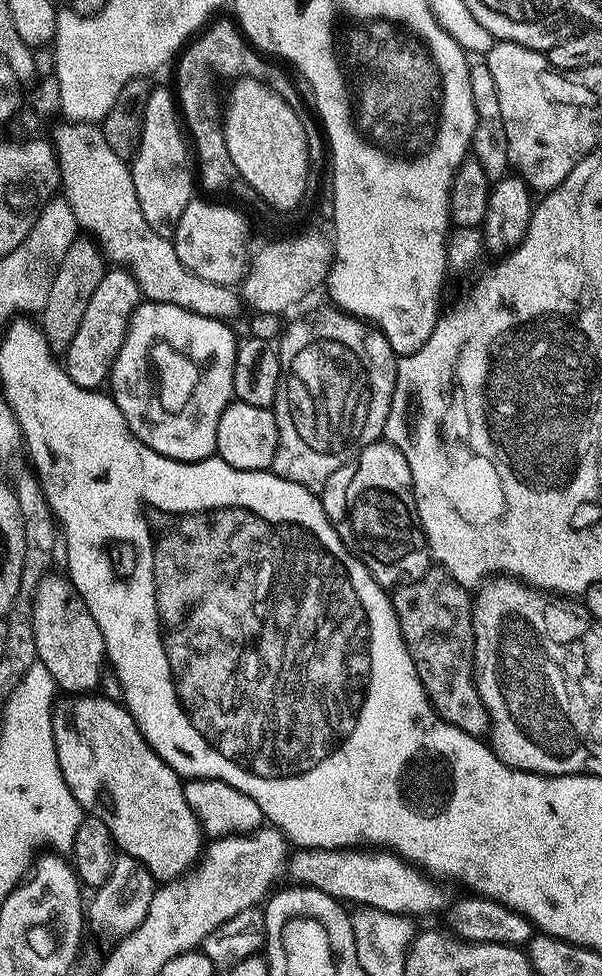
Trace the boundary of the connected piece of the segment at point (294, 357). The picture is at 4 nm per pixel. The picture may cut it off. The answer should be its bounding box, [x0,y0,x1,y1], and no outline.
[271,306,398,490]

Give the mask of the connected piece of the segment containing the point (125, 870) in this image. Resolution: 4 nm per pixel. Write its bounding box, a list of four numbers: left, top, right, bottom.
[86,853,156,942]

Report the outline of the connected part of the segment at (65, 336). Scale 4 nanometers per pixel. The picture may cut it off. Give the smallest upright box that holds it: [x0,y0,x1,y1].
[42,234,106,353]

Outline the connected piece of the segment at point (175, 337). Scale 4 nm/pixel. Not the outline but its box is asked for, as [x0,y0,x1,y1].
[110,302,238,460]

